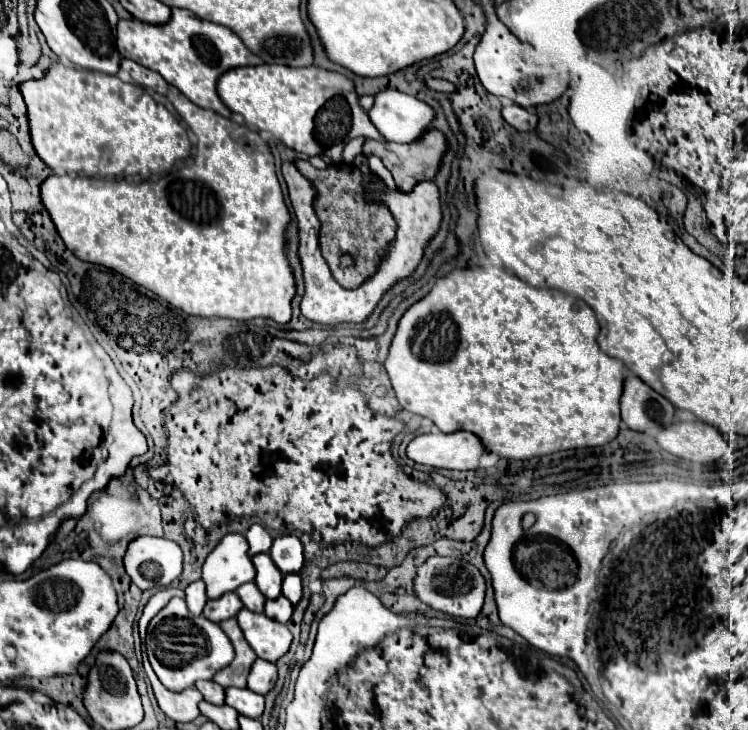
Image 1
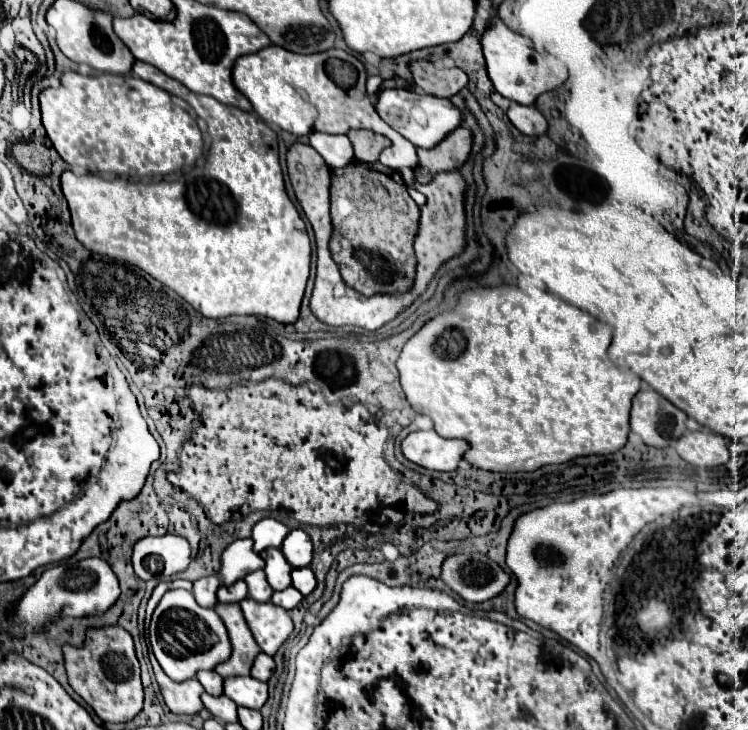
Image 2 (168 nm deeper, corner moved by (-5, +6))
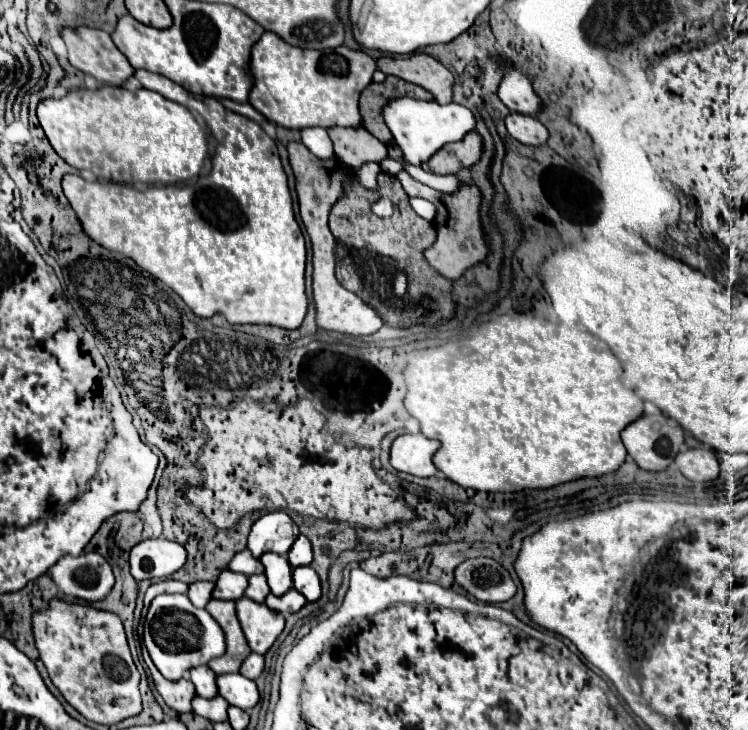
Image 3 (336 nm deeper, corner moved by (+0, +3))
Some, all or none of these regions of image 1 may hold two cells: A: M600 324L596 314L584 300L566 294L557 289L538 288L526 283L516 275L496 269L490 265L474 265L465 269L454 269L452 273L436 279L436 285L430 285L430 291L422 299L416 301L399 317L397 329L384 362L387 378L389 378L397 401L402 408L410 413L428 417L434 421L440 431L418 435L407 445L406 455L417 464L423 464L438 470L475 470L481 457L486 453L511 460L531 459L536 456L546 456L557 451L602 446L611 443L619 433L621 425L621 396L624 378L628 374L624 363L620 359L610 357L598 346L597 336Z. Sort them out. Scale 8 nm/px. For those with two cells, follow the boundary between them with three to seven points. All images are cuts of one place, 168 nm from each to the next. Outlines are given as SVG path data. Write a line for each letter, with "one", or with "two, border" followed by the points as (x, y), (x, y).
A: two, border (440, 431), (469, 430), (483, 442), (483, 445), (489, 452)

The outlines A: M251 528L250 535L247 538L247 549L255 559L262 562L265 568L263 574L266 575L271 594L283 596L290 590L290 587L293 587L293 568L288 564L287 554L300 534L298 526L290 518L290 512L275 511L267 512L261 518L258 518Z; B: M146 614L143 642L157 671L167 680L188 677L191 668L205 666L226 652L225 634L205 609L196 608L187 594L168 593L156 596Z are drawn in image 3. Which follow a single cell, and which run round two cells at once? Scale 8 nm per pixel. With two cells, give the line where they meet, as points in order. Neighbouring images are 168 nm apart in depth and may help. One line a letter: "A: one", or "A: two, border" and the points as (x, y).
A: two, border (286, 555), (268, 551), (258, 558)
B: one

